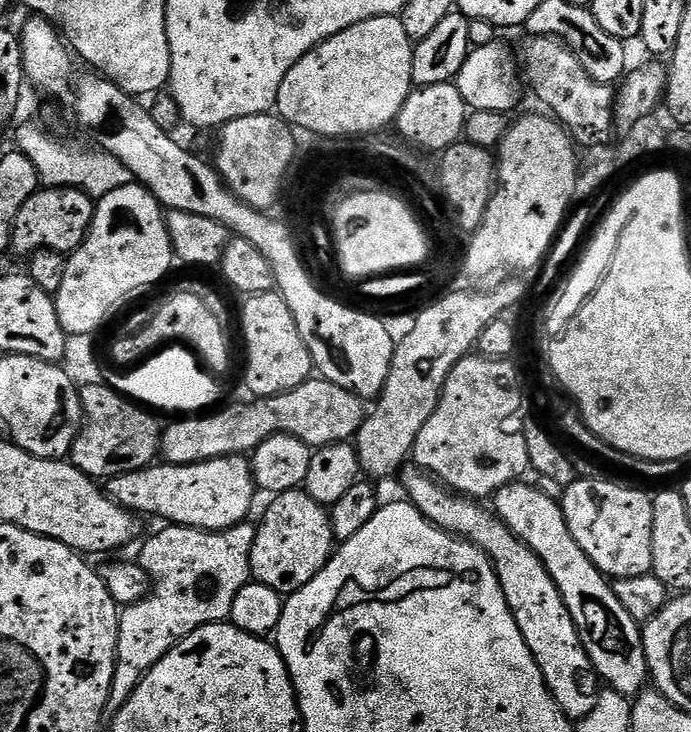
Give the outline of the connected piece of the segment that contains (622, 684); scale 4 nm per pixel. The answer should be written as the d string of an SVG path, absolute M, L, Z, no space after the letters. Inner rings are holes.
M517 482L499 488L490 504L499 520L525 546L534 550L550 578L554 578L554 586L558 586L562 602L566 602L566 610L570 610L570 618L574 618L574 626L596 667L597 676L611 691L629 698L639 696L650 680L641 625L636 624L626 606L618 602L609 577L603 576L598 566L586 558L586 550L574 542L574 534L570 534L570 526L566 526L561 501L546 498L546 494L532 484Z

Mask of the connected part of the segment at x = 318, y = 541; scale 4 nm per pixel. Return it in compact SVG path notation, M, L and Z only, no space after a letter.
M303 490L295 492L282 492L275 497L276 500L264 512L264 521L259 521L254 546L250 554L252 567L251 579L257 584L270 586L275 592L291 594L306 586L310 578L314 578L326 566L326 562L334 551L334 537L330 523L330 512L327 507L314 498L310 498Z

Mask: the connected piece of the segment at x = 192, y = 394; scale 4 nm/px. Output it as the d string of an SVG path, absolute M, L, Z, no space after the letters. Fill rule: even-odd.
M184 346L165 347L163 350L149 355L143 363L136 367L128 370L133 370L133 372L118 377L114 381L114 387L125 397L131 398L141 405L151 406L153 409L169 408L170 411L176 412L172 414L196 414L212 406L207 406L207 404L214 403L216 395L220 392L219 386L211 380L213 377L205 371L201 361ZM148 404L153 404L153 406Z

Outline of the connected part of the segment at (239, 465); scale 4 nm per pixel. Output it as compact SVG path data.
M247 455L219 456L197 464L169 464L156 462L137 472L127 472L111 477L106 484L107 495L115 504L120 504L133 514L145 512L148 516L161 516L169 525L181 524L184 528L201 528L203 532L225 532L236 524L249 519L252 499L258 496L256 479L252 477L252 466Z

